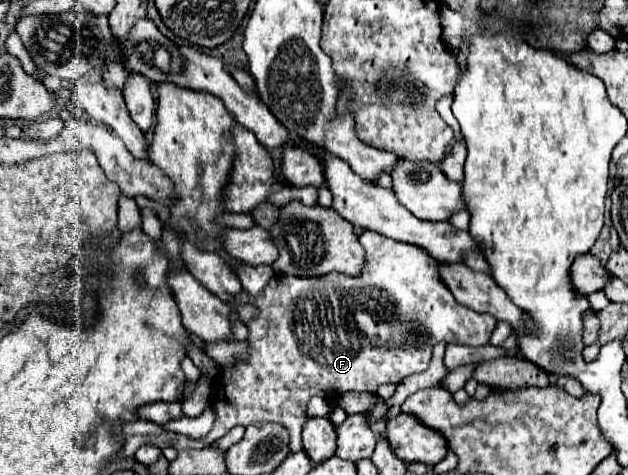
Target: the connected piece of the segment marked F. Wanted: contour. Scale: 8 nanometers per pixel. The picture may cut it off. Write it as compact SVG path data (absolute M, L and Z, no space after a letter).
M362 231L362 233L358 235L358 241L360 241L360 245L362 245L364 251L366 251L366 261L364 261L362 273L358 273L358 275L354 275L354 277L344 275L344 273L338 273L338 271L332 271L332 273L328 273L328 275L324 275L324 277L288 277L288 275L276 277L276 275L274 275L274 277L272 277L274 281L270 281L270 283L264 287L262 293L252 295L252 293L248 293L246 289L242 289L242 291L238 291L238 293L234 295L234 301L236 301L238 305L250 303L250 305L258 307L260 313L258 313L258 317L254 317L252 321L246 323L246 327L248 327L248 339L246 339L246 341L248 341L248 357L236 361L236 363L234 363L232 367L228 367L228 369L222 369L222 371L216 375L216 379L214 379L214 383L216 383L216 395L218 395L218 399L214 401L213 404L216 419L214 419L214 427L212 427L212 431L210 431L208 435L204 435L202 439L192 439L192 437L186 437L186 435L180 435L180 433L164 431L164 429L162 429L160 425L156 425L156 423L140 421L140 419L138 419L138 421L130 421L130 425L126 425L126 429L122 429L122 431L124 431L122 435L126 437L126 441L124 441L122 453L118 453L118 457L132 457L132 455L136 453L136 449L138 449L140 445L146 445L146 443L148 443L148 445L156 445L156 447L160 447L160 449L174 447L176 451L182 451L182 449L204 449L204 447L208 447L212 441L216 441L216 439L220 439L222 435L226 435L232 427L236 427L236 425L248 427L248 425L258 423L258 421L272 421L272 423L278 423L278 425L286 427L288 433L290 433L290 453L296 453L296 451L302 449L302 445L300 445L300 431L302 431L302 425L304 425L304 421L306 421L306 405L308 405L310 397L318 395L318 397L330 399L330 397L334 397L336 393L340 395L340 393L346 393L346 391L368 391L368 393L374 393L376 387L382 385L382 383L394 383L394 385L398 385L398 383L402 383L408 375L412 375L412 373L422 373L422 371L428 369L428 363L430 363L430 357L432 357L432 347L434 347L434 343L438 343L438 341L444 341L444 343L464 343L464 345L470 345L470 347L478 347L478 345L488 345L488 343L490 343L490 335L492 335L492 331L494 331L494 327L496 327L496 319L494 319L492 315L476 313L476 311L472 311L470 307L460 305L460 303L452 297L452 293L446 289L446 285L438 279L438 271L436 271L434 259L432 259L430 255L426 255L424 249L414 247L414 245L408 245L408 243L400 243L400 241L394 241L394 239L388 239L388 237L378 235L378 233L374 233L374 231Z

